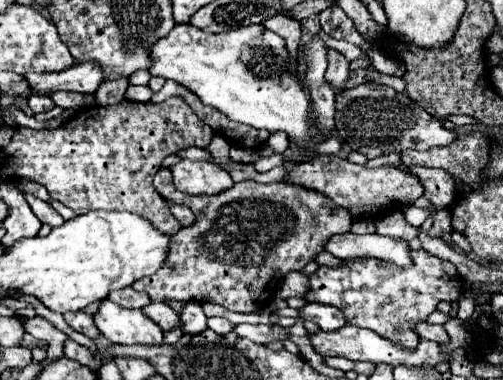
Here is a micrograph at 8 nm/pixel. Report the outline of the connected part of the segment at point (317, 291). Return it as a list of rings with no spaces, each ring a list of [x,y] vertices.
[[[412,250],[412,256],[414,256],[414,260],[408,266],[396,266],[386,260],[344,260],[344,264],[338,268],[320,266],[310,276],[310,292],[306,292],[304,300],[336,306],[342,310],[342,314],[350,326],[370,328],[390,342],[402,344],[404,348],[414,348],[414,344],[418,344],[418,340],[420,340],[418,334],[414,332],[416,324],[424,322],[442,300],[458,302],[464,292],[464,278],[458,274],[458,270],[452,262],[440,260],[432,254],[428,254],[426,250]]]

